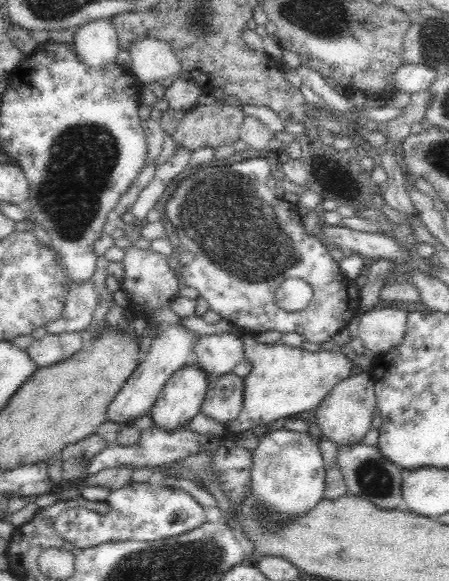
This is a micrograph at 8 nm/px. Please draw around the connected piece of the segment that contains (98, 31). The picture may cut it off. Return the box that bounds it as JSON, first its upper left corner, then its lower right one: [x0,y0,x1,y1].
[74,18,123,70]

